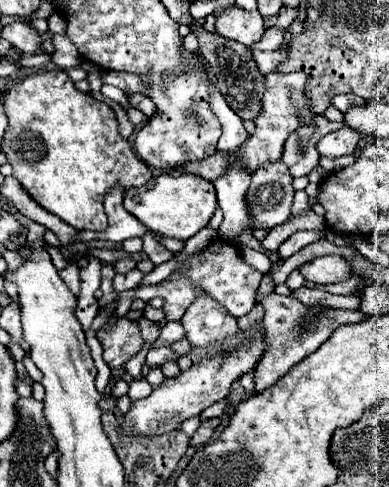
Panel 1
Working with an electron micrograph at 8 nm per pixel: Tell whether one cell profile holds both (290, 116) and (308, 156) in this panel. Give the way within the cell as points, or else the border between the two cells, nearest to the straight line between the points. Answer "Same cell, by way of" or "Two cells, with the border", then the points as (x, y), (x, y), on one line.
Two cells, with the border (281, 161), (284, 142), (286, 142), (288, 136), (292, 132), (295, 132), (296, 128), (299, 128), (301, 125), (312, 124), (315, 115)

